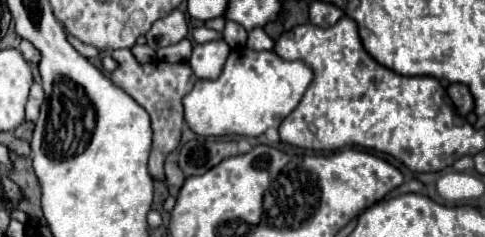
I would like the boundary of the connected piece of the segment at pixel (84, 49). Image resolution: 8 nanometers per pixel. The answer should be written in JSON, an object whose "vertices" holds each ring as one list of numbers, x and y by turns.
{"vertices":[[69,35,67,37,69,41,71,41,71,45,83,55,83,57,89,57,89,59,95,59,95,57,99,57,99,49,97,47,91,47,91,45,85,45,85,43,81,43,79,39,75,39,73,35]]}

